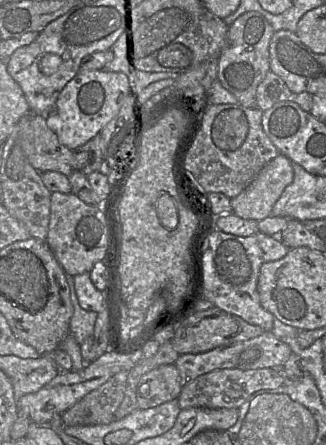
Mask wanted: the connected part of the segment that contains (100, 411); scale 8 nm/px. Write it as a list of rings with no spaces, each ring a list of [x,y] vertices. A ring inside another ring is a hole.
[[[120,371],[61,415],[63,426],[107,425],[121,404],[129,371]]]

